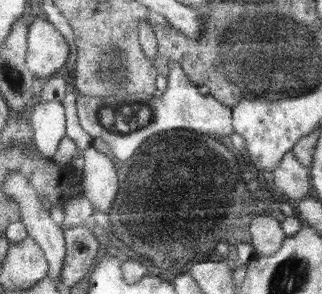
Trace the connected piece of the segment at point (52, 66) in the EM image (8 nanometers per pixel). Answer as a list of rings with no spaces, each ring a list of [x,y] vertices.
[[[37,17],[30,26],[27,65],[39,81],[66,71],[71,47],[60,31],[45,17]]]

